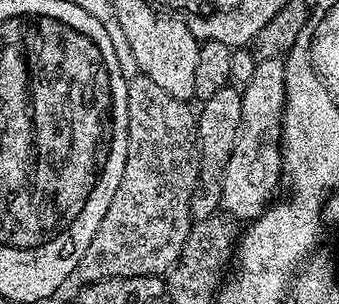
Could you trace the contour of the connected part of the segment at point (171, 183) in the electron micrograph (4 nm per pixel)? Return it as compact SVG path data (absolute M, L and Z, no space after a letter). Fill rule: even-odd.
M137 73L136 77L128 79L128 151L126 152L126 164L122 172L122 180L115 183L116 191L114 200L110 200L110 208L106 208L106 216L102 216L102 224L98 224L98 232L90 240L86 252L82 256L80 265L74 268L71 281L77 287L89 286L103 278L151 278L153 276L167 275L172 265L178 260L182 252L182 244L186 244L186 236L192 231L192 213L190 212L190 200L192 193L198 184L198 168L200 167L200 153L196 143L196 119L194 110L188 107L189 103L182 98L170 96L159 84L154 84L145 74Z

